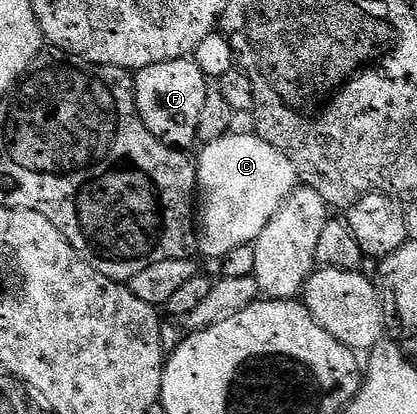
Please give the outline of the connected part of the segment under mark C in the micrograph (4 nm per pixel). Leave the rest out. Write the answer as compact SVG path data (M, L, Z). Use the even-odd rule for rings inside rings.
M230 132L217 141L210 141L204 146L201 158L196 158L197 167L197 191L199 198L199 216L195 221L197 234L197 249L205 257L222 259L244 245L252 245L257 237L271 223L275 211L288 199L299 185L297 168L271 143L267 143L262 137L249 133Z

